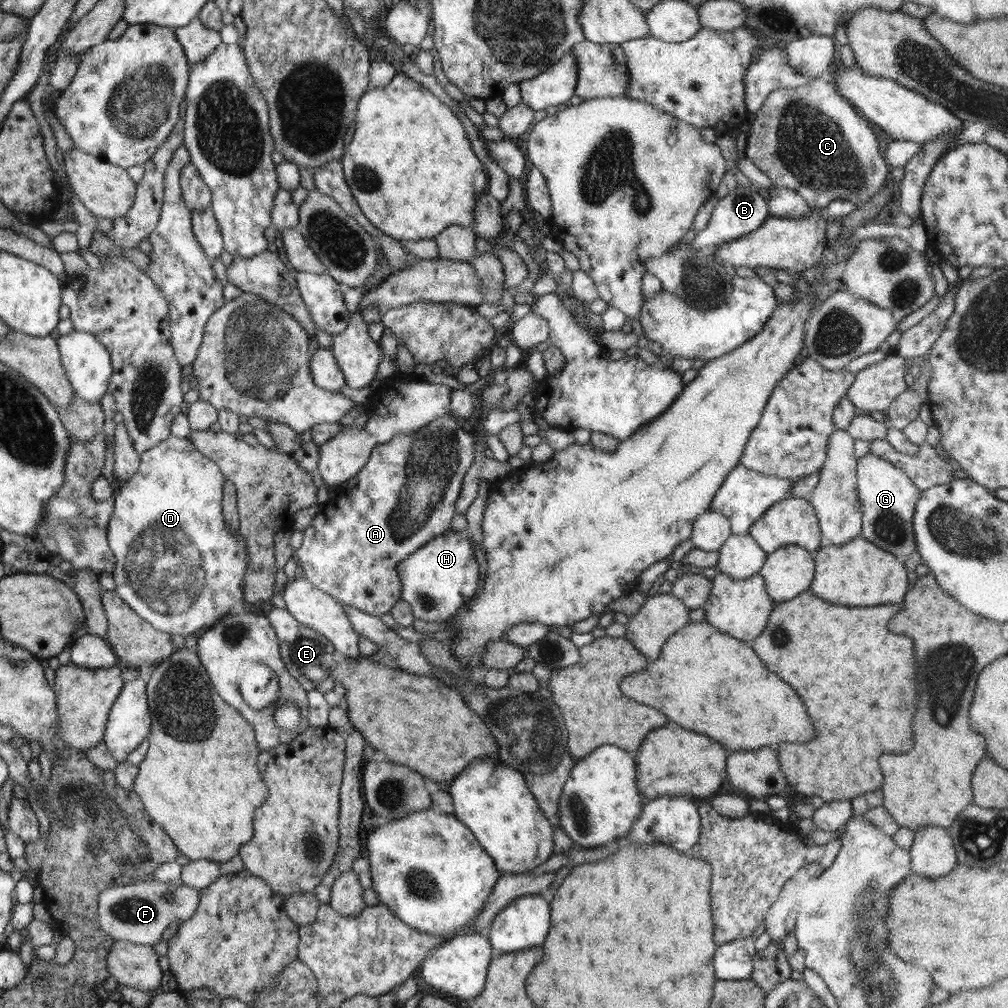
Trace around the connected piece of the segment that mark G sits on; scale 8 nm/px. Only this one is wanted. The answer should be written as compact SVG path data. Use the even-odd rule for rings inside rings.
M868 451L857 457L857 491L863 514L860 536L873 542L878 548L891 552L910 570L910 582L914 582L914 566L922 562L916 550L912 517L920 489L902 472L900 468Z

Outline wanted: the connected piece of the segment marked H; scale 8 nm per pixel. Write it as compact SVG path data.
M448 529L429 540L397 564L397 574L401 582L401 600L410 604L415 618L426 622L444 623L457 614L477 594L481 580L468 530Z

